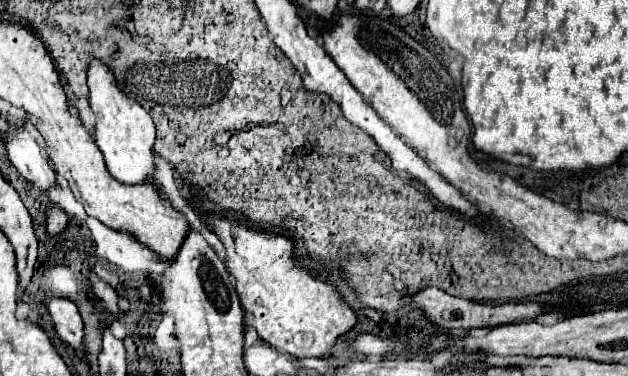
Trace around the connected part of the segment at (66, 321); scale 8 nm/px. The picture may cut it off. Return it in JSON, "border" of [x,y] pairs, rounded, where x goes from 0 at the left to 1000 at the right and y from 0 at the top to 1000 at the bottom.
{"border":[[[84,790],[81,801],[75,801],[75,822],[78,822],[81,843],[84,843],[91,891],[104,912],[119,923],[123,944],[129,955],[135,955],[132,928],[123,928],[129,918],[129,907],[132,907],[132,854],[129,854],[123,811],[116,801],[104,795],[104,790]]]}

